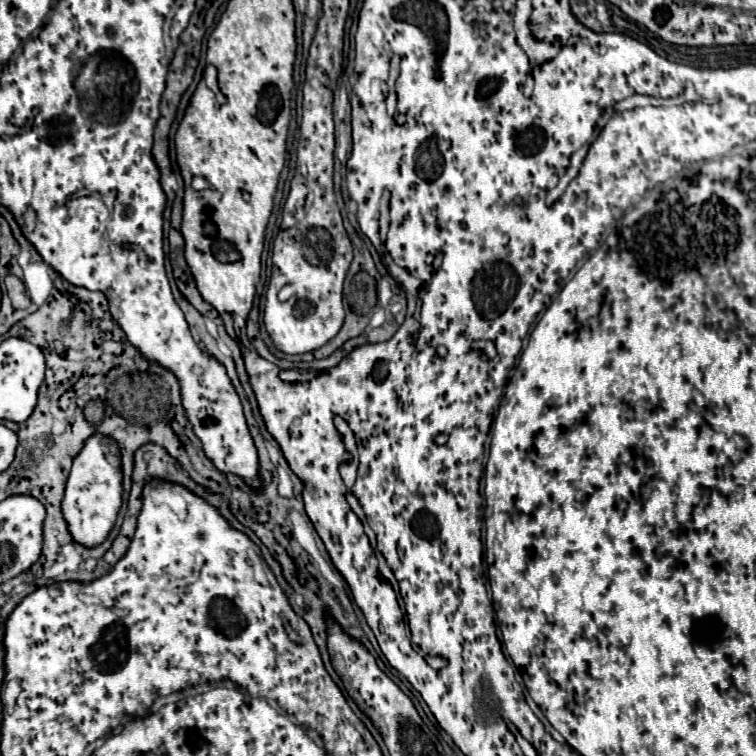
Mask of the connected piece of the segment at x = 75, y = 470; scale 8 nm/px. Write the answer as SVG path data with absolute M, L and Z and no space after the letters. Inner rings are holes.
M92 434L78 456L74 458L70 476L66 480L66 490L62 498L62 514L68 524L72 542L94 548L102 544L118 516L122 506L122 454L114 438L104 434Z

